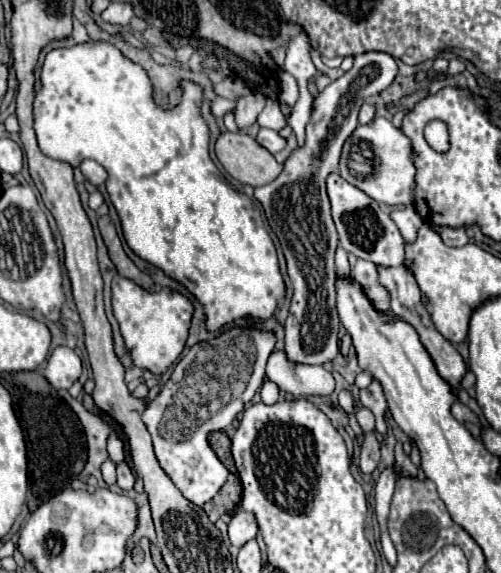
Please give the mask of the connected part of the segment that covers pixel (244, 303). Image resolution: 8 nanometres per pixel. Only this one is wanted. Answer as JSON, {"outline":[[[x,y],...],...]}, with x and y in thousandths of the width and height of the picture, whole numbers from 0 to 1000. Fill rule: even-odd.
{"outline":[[[174,75],[174,79],[150,79],[142,86],[106,86],[90,99],[82,141],[86,141],[86,152],[70,166],[70,183],[66,183],[78,260],[106,277],[122,277],[122,281],[142,284],[146,291],[158,288],[166,277],[186,277],[214,295],[214,302],[218,302],[214,333],[218,333],[218,344],[222,344],[222,351],[226,351],[226,358],[238,372],[253,428],[281,452],[317,466],[333,483],[353,487],[361,497],[369,497],[377,504],[377,511],[385,511],[393,518],[393,525],[405,532],[405,543],[409,543],[409,574],[413,578],[437,578],[441,571],[449,571],[449,567],[457,567],[473,557],[509,557],[509,560],[521,560],[521,564],[541,557],[557,539],[557,525],[565,525],[569,515],[573,515],[573,501],[569,501],[565,480],[557,473],[553,438],[549,438],[549,428],[545,428],[545,421],[541,421],[541,414],[537,414],[537,407],[533,407],[533,400],[521,386],[521,372],[517,372],[513,358],[489,337],[477,337],[461,323],[453,323],[441,298],[425,288],[425,281],[417,274],[417,225],[413,225],[413,215],[405,211],[405,204],[399,201],[401,155],[385,145],[365,145],[365,166],[369,166],[365,176],[345,194],[325,194],[313,183],[305,183],[305,155],[301,155],[293,127],[277,113],[250,103],[238,92],[238,86],[230,86],[226,79],[214,79],[214,75]]]}

